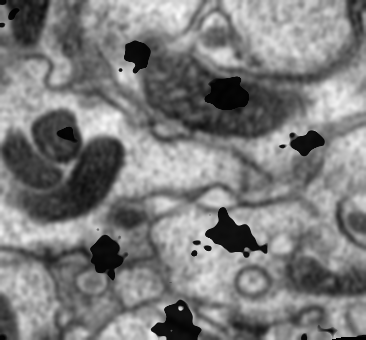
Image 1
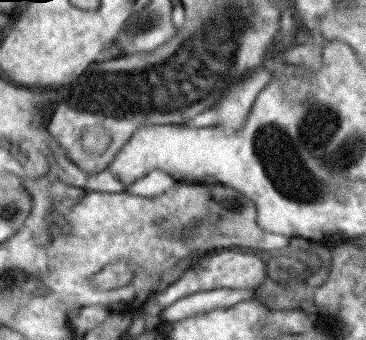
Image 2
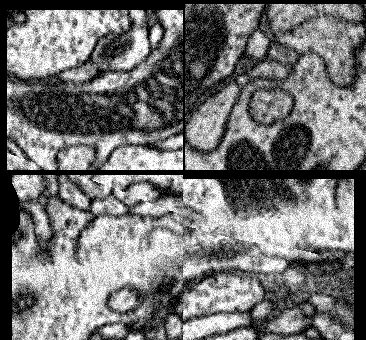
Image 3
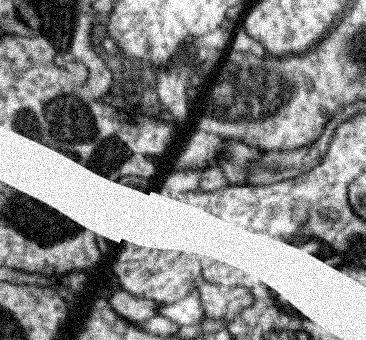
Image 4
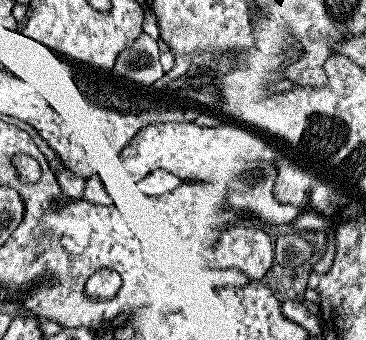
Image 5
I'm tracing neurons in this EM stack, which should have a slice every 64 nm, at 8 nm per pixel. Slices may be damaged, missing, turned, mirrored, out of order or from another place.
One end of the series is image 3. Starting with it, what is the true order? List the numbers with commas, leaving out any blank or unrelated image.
3, 2, 5, 1, 4

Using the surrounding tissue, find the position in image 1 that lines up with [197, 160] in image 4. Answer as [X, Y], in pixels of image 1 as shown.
[200, 177]

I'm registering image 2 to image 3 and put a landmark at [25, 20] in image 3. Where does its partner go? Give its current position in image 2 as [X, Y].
[27, 25]

